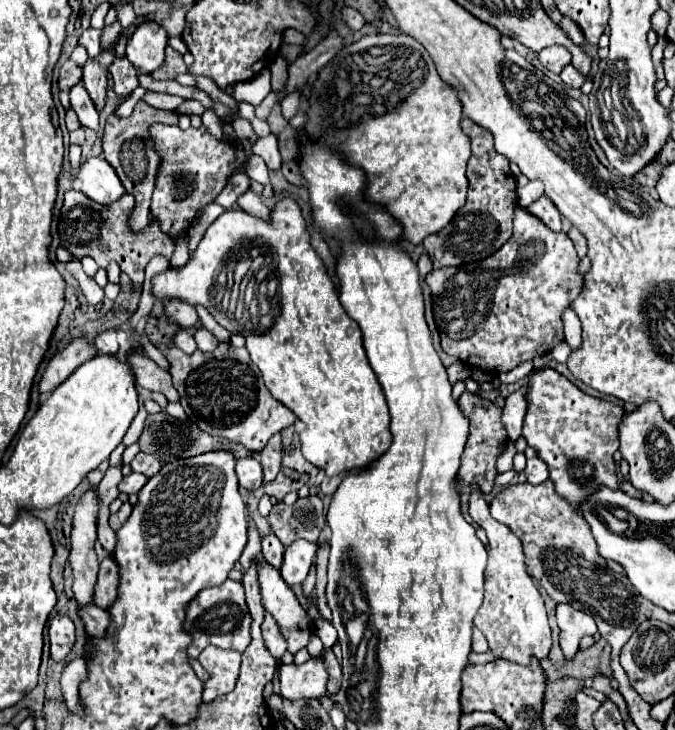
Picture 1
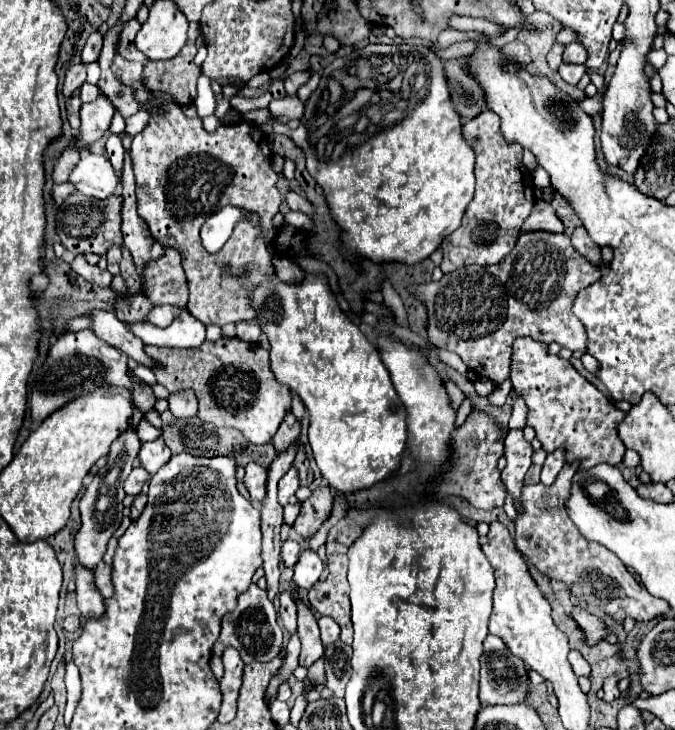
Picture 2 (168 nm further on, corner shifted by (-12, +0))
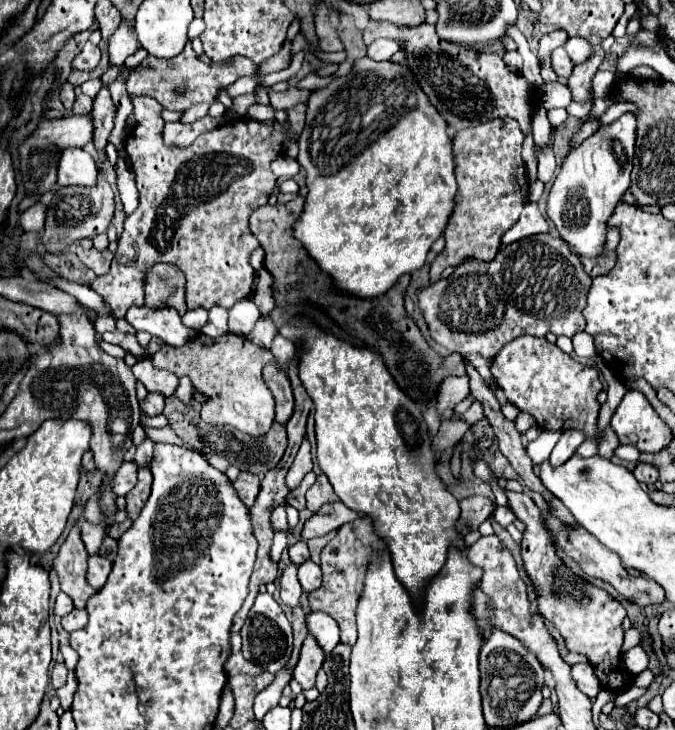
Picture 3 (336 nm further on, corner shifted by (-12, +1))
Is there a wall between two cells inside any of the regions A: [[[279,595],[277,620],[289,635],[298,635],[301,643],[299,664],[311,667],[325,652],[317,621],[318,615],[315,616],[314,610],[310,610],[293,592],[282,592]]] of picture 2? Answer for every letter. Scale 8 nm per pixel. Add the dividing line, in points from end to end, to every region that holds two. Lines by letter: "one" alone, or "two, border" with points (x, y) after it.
A: two, border (293, 594), (292, 599), (296, 608), (297, 633)

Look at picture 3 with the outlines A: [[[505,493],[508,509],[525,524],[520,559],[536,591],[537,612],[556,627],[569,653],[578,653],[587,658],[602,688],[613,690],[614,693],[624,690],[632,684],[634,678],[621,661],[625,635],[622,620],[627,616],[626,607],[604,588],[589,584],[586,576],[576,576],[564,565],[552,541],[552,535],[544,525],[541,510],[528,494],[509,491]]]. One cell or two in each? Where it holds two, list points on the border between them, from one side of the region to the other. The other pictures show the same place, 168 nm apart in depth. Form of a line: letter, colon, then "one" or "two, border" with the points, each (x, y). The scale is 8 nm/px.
A: one

